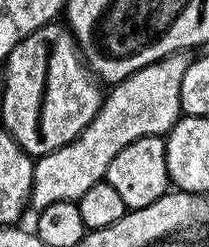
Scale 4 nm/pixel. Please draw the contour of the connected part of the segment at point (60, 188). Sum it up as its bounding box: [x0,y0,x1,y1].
[31,51,193,210]

